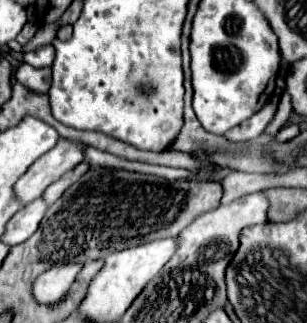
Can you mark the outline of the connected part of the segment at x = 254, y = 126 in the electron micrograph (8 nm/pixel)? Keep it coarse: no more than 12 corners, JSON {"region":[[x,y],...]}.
{"region":[[279,97],[245,123],[227,131],[231,141],[245,141],[265,131],[277,113]]}

